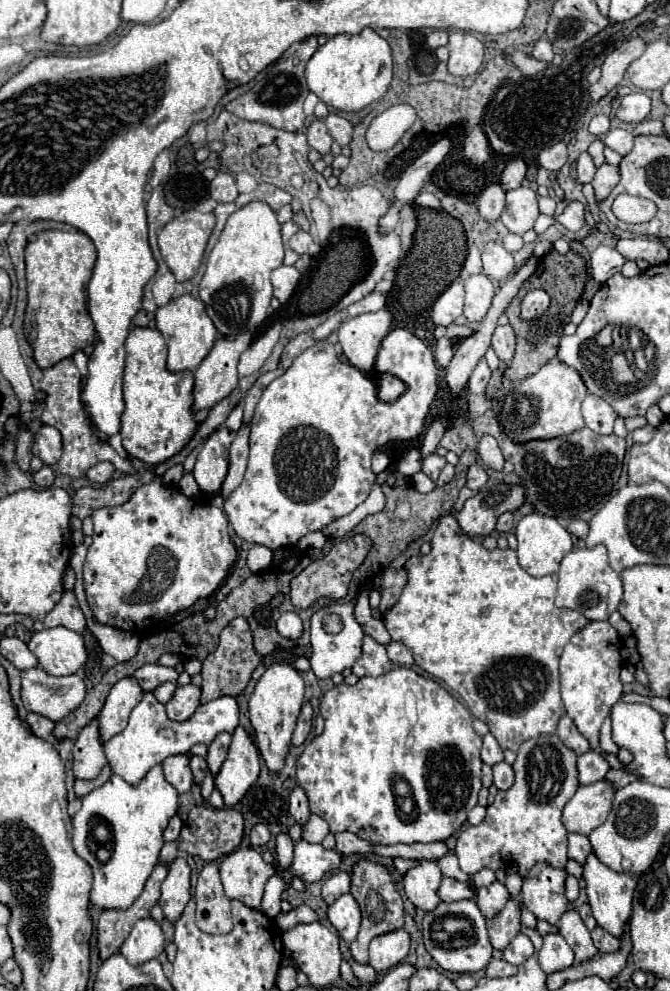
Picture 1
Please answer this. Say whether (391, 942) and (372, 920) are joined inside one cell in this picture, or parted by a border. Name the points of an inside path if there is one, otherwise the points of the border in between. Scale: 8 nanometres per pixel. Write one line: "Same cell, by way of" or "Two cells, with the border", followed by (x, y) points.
Two cells, with the border (368, 965), (370, 943), (377, 936), (403, 928)

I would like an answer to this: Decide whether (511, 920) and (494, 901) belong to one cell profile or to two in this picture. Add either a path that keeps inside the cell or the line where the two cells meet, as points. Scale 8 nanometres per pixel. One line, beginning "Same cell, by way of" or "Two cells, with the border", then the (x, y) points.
Two cells, with the border (486, 921), (492, 920), (505, 907), (505, 904), (509, 901), (510, 897)

